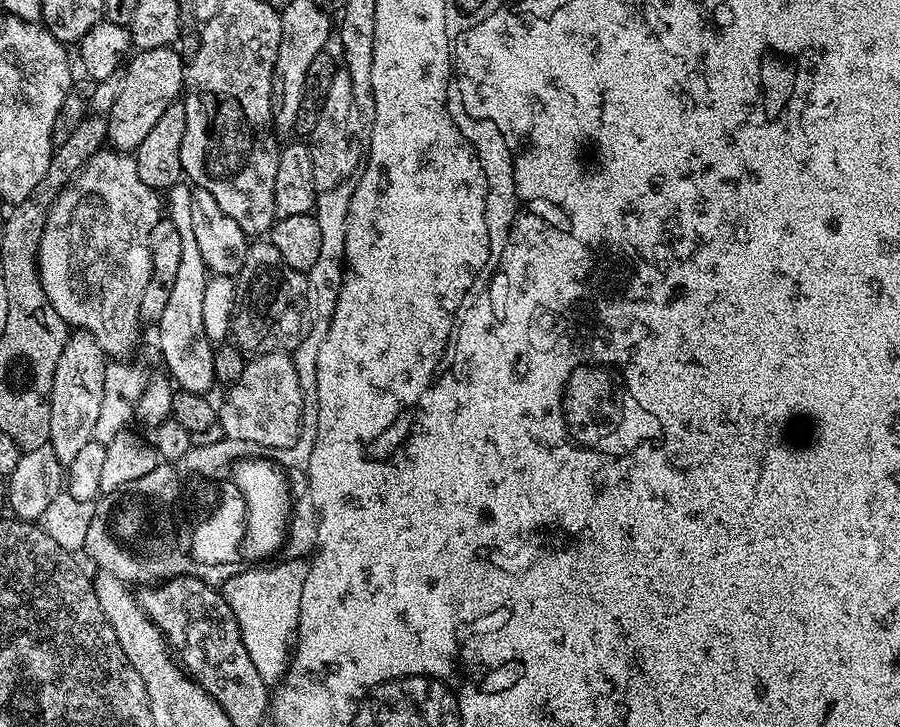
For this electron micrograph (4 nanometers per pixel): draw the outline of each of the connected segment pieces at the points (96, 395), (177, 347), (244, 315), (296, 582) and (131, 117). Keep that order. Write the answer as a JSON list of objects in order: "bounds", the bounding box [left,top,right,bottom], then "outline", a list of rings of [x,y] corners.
[{"bounds":[50,330,106,466],"outline":[[[79,330],[69,335],[66,346],[56,363],[52,396],[50,402],[50,438],[58,462],[67,466],[74,462],[74,457],[82,451],[86,442],[90,442],[94,434],[94,426],[101,410],[103,396],[103,378],[106,357],[98,342],[88,332]]]},{"bounds":[156,236,217,395],"outline":[[[188,236],[188,240],[181,240],[181,245],[181,263],[177,269],[177,277],[174,278],[169,301],[162,310],[162,318],[156,323],[158,346],[166,364],[165,371],[172,382],[181,391],[207,395],[217,381],[214,374],[214,344],[208,338],[208,321],[203,317],[203,299],[210,273],[194,236]]]},{"bounds":[230,238,310,354],"outline":[[[256,238],[249,243],[246,262],[234,283],[236,305],[230,327],[236,347],[245,354],[296,348],[306,331],[306,309],[310,304],[307,275],[288,265],[274,250],[271,239]]]},{"bounds":[222,559,310,686],"outline":[[[281,559],[281,564],[273,568],[266,566],[249,566],[244,574],[237,574],[234,578],[224,583],[222,591],[230,610],[234,610],[234,618],[240,627],[242,642],[250,654],[250,662],[258,669],[258,674],[270,686],[275,686],[283,681],[288,672],[289,663],[294,655],[294,641],[296,627],[300,624],[300,607],[302,606],[302,586],[306,586],[306,574],[310,567],[307,559],[289,560]]]},{"bounds":[106,47,186,153],"outline":[[[175,47],[137,51],[127,61],[122,72],[122,94],[118,94],[118,102],[114,102],[114,106],[106,114],[107,143],[115,151],[135,153],[136,148],[142,146],[146,134],[150,134],[150,129],[158,123],[158,118],[162,118],[166,106],[177,103],[178,97],[184,91],[186,60],[176,51]]]}]

